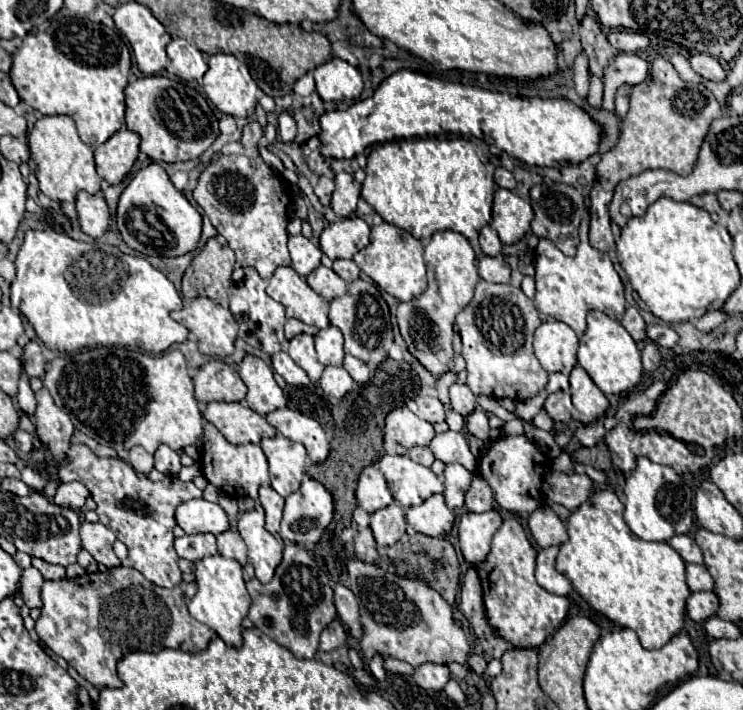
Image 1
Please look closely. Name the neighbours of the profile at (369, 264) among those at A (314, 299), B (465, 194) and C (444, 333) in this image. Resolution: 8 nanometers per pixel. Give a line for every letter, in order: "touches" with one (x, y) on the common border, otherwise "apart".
A: apart
B: touches (405, 230)
C: touches (426, 276)

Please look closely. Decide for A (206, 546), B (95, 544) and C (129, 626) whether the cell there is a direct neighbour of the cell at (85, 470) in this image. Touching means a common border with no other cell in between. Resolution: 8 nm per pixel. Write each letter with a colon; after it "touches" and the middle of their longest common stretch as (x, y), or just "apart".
A: touches (175, 549)
B: touches (108, 529)
C: touches (148, 579)

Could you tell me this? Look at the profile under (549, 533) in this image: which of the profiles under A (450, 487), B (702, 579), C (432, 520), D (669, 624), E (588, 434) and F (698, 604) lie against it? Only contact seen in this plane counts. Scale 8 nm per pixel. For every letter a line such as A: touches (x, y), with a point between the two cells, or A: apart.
A: apart
B: apart
C: apart
D: touches (567, 534)
E: apart
F: apart

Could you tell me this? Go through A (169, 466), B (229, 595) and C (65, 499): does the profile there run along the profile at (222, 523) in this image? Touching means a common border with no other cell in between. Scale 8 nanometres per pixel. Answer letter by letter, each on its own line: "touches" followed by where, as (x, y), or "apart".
A: apart
B: apart
C: apart

